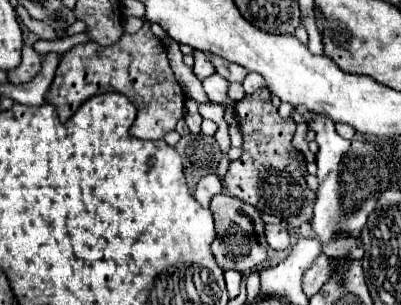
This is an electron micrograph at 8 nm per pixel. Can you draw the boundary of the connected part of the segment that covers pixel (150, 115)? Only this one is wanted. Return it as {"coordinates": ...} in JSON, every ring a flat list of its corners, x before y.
{"coordinates":[[144,22,144,26,136,34,124,34,120,38,120,42,116,42,114,46,102,48,96,42,86,42,86,44,78,44,72,50,68,50,60,60,60,66,56,70,56,78,54,78,48,94,46,94,46,102,52,104,56,108,56,112,58,112,58,118,62,122,66,122,80,108,80,104,84,104,88,98,92,98,96,94,104,94,104,92,120,92,132,104,136,104,136,108,138,108,138,128,130,128,130,134,134,138,160,140,166,132,174,130,176,122,182,118,184,92,182,92,180,84,174,78,174,72,172,72,172,68,168,64,166,50,164,50,162,42,150,32,150,24,148,22]]}

